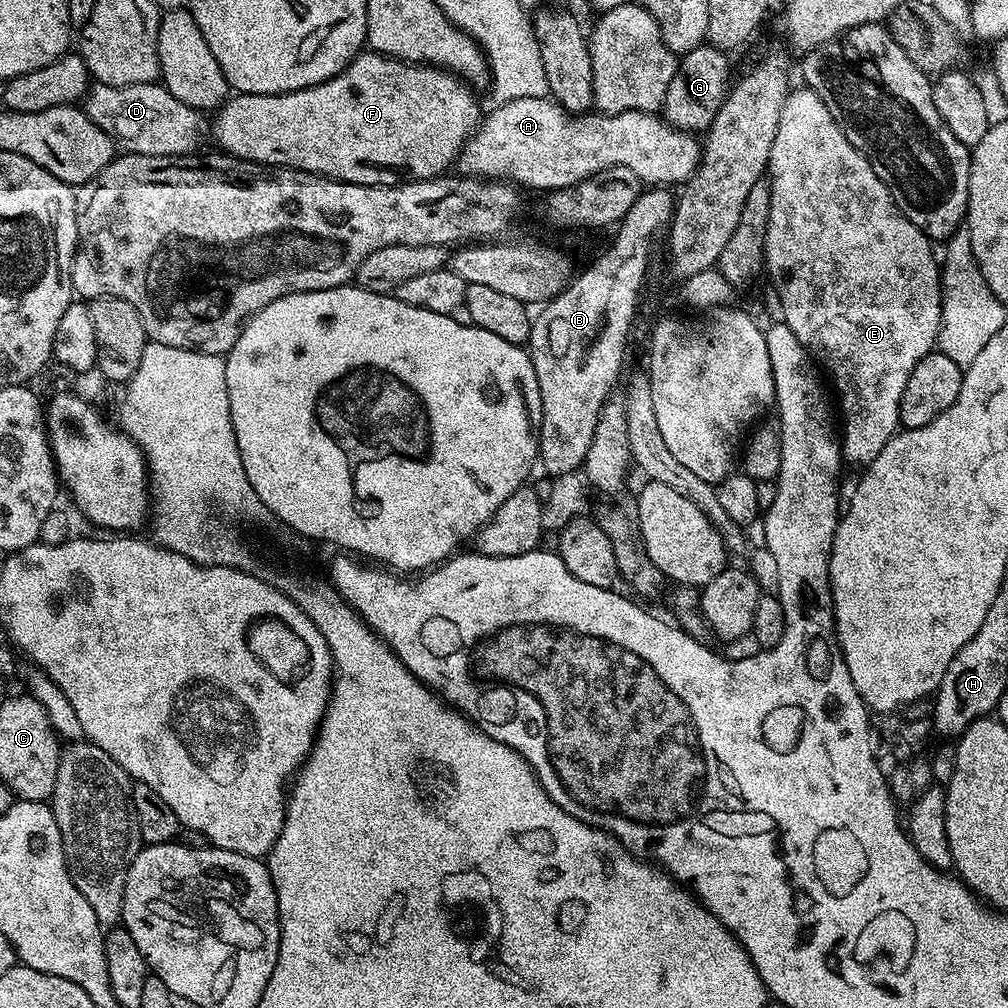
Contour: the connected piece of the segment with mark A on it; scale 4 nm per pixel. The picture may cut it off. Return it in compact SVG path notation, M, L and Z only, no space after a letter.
M543 96L506 100L496 107L500 108L481 119L479 128L461 150L459 175L503 180L547 194L599 177L614 166L634 170L648 186L680 186L700 165L701 141L651 112L579 116L566 114L559 104Z

